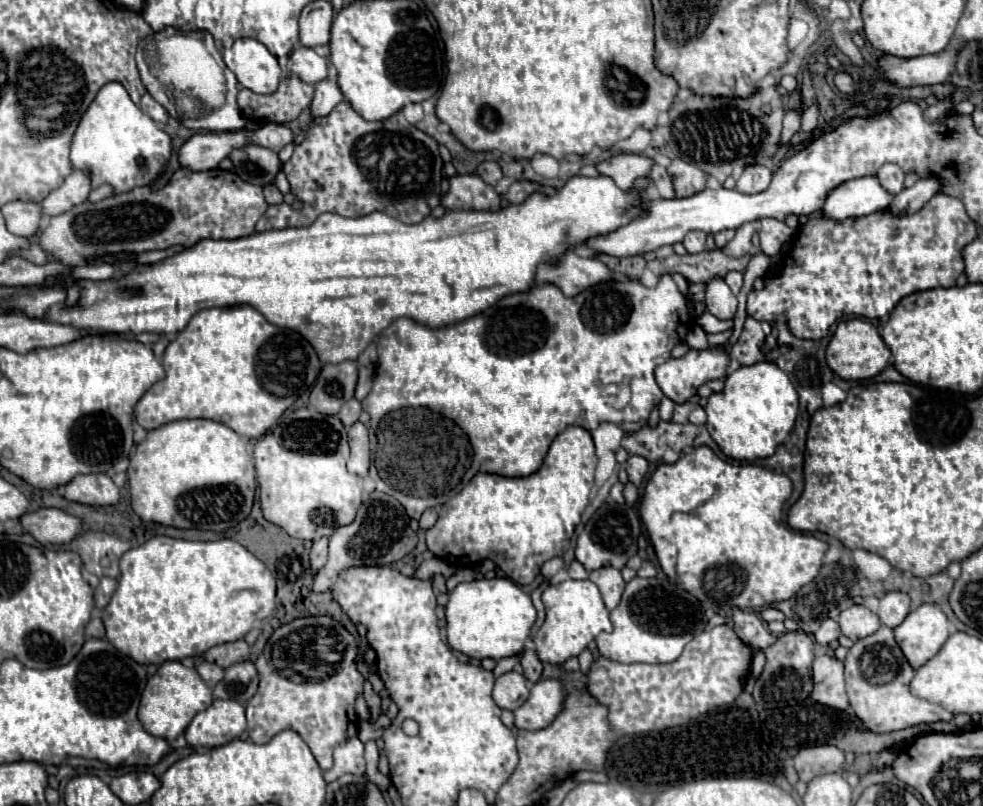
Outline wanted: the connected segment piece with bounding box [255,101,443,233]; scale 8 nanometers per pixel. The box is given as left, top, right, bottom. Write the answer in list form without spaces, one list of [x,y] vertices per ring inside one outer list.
[[[343,101],[327,117],[313,119],[303,143],[295,147],[293,157],[283,165],[291,193],[303,201],[303,209],[293,211],[287,203],[271,205],[255,229],[261,233],[287,227],[309,227],[327,211],[343,217],[363,217],[373,211],[385,211],[413,225],[429,215],[425,197],[417,197],[417,181],[421,181],[419,191],[425,191],[425,195],[439,193],[441,171],[443,161],[437,141],[415,125],[409,125],[403,113],[371,123]]]

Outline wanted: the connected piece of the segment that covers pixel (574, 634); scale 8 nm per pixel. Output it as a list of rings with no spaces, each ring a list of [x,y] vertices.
[[[567,579],[557,585],[549,585],[543,591],[543,603],[547,617],[539,631],[533,635],[533,643],[541,661],[561,665],[569,657],[577,657],[601,631],[613,631],[609,611],[601,599],[597,585],[593,585],[591,581]]]

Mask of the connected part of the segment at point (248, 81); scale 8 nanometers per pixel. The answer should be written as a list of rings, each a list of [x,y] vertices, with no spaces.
[[[237,39],[229,49],[223,51],[225,65],[235,73],[237,81],[251,89],[253,93],[273,93],[281,79],[281,69],[277,63],[277,57],[273,57],[265,45],[261,45],[255,39]]]

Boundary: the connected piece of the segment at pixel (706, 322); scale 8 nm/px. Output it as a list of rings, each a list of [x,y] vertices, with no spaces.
[[[705,311],[703,315],[699,315],[697,323],[699,323],[699,327],[705,333],[721,333],[721,331],[727,331],[727,329],[733,327],[733,321],[721,321],[715,315],[711,315],[709,311]]]

